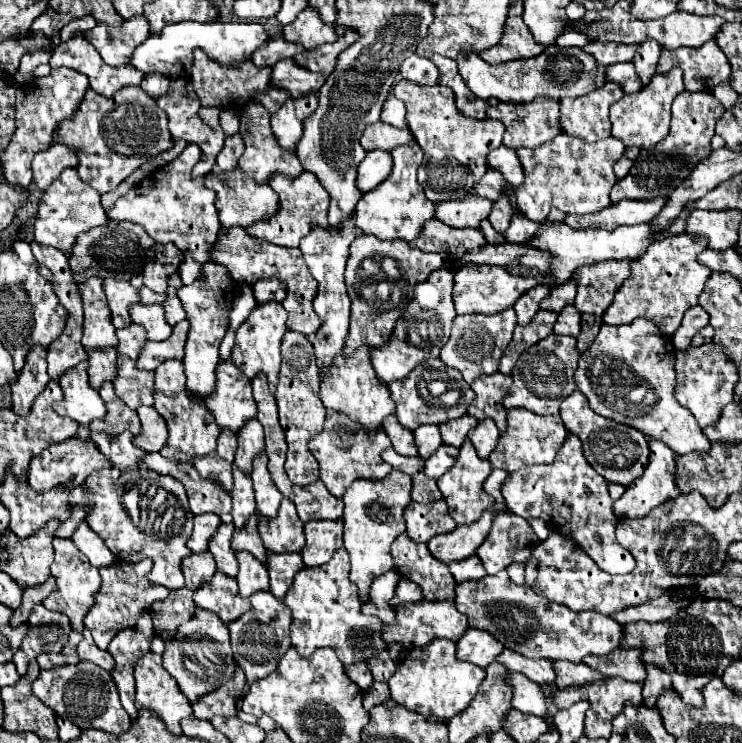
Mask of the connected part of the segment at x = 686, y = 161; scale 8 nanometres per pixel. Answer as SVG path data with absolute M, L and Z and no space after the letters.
M682 91L672 105L672 129L668 139L660 143L660 147L652 151L642 151L630 171L642 171L642 175L628 173L624 179L616 183L610 191L612 203L618 203L622 199L638 199L638 201L650 201L656 197L668 197L678 183L686 179L686 175L692 173L692 169L710 155L710 139L714 135L716 119L724 113L724 107L712 97L712 93L698 91Z

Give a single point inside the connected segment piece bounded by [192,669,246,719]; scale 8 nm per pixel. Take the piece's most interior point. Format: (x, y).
(223, 702)

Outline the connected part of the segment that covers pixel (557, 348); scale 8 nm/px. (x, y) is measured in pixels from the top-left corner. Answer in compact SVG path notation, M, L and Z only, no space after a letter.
M552 333L540 343L528 347L528 351L524 351L524 355L520 355L514 365L514 371L512 371L514 383L508 395L504 397L504 407L506 409L524 407L538 415L558 415L560 403L576 391L574 371L578 367L578 359L580 359L580 353L576 349L574 337L560 337Z

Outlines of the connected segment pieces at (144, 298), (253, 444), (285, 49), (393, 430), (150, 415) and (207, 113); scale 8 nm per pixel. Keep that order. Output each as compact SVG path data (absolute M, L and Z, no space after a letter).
M140 287L140 301L142 303L164 303L166 301L166 295L160 295L160 293L154 293L150 291L148 287Z
M254 419L238 431L238 451L234 457L234 465L244 475L250 475L252 473L252 461L260 453L264 453L264 431L262 431L262 425Z
M276 37L276 39L272 39L272 43L268 43L268 47L260 47L260 51L256 51L252 61L256 67L272 67L274 63L278 63L282 59L294 59L302 51L304 51L304 47L286 43L282 37Z
M396 417L384 421L384 431L390 437L392 447L394 447L396 453L406 455L406 457L420 457L418 447L414 443L414 433L412 431L404 431L404 427L400 427Z
M140 407L138 417L142 423L142 433L134 437L134 443L146 451L160 451L168 441L164 417L154 407Z
M212 107L212 109L200 109L200 117L202 117L202 121L206 123L206 125L210 125L210 127L218 127L220 125L220 119L218 119L218 115L220 115L220 109L216 109L216 107Z

